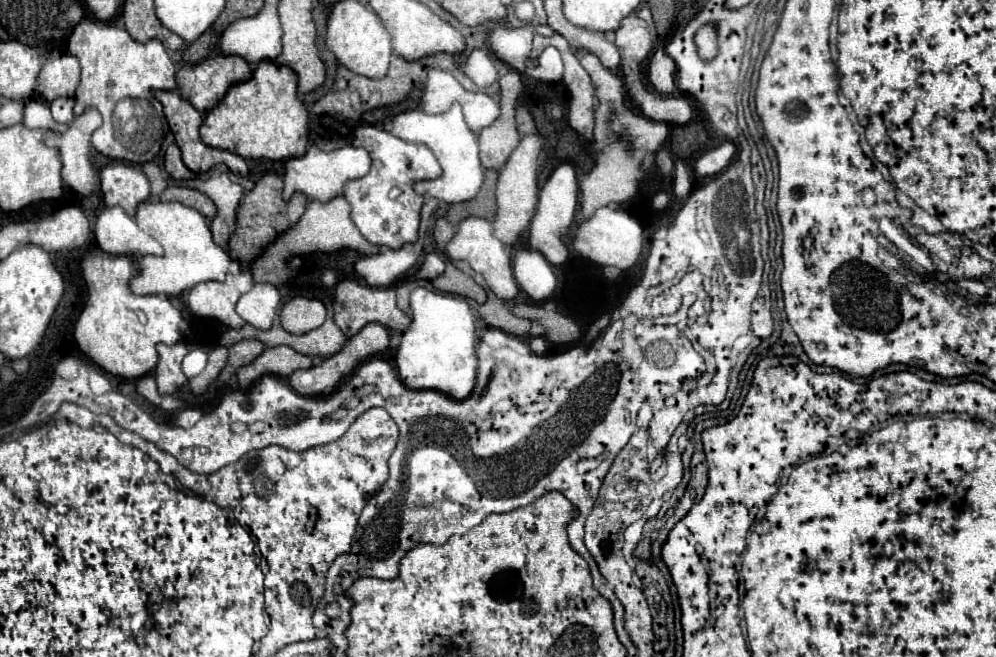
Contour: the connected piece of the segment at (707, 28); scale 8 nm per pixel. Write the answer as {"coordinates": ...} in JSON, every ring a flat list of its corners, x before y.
{"coordinates":[[712,23,702,25,696,31,696,35,694,35,694,43,698,47,700,59,710,61,712,57,716,57,716,53,718,53,718,33,716,33,716,25,712,25]]}

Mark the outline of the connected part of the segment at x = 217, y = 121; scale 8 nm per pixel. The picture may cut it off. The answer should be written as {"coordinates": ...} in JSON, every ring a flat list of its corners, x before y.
{"coordinates":[[260,61,248,81,232,85,220,105,216,105,200,127,200,137,208,147,226,149,244,159,288,159,300,157,308,145,306,105,298,99,296,73,272,61]]}

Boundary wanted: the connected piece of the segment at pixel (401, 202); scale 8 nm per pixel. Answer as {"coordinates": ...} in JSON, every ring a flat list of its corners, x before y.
{"coordinates":[[360,125,354,133,354,145,368,149,372,157,372,167,368,175,364,175,362,179,346,181,344,185,344,197,352,205,354,225,374,245,398,249,404,243,416,241,424,199,412,189,412,185,422,179,440,177,440,163,426,145,406,143,374,125]]}

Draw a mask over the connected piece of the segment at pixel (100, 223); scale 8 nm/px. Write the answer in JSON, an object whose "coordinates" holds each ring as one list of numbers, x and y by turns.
{"coordinates":[[120,207,102,209,94,225,96,243,102,251,112,255,162,255,162,247,148,233,144,233,132,217,128,217]]}

